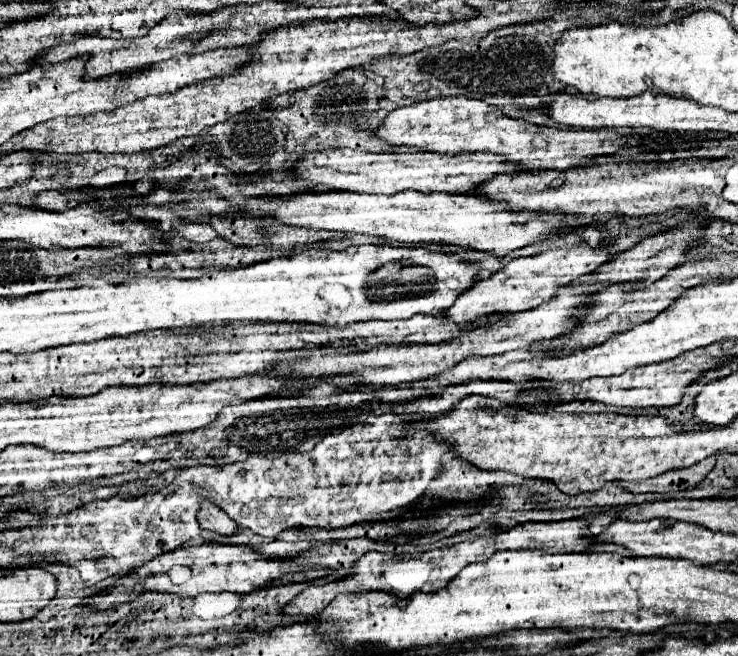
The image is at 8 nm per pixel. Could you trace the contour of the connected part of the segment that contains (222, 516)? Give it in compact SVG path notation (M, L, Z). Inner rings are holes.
M206 501L200 511L202 513L198 515L198 519L200 519L202 529L214 531L218 535L234 535L238 531L238 525L222 509L210 505L210 501Z

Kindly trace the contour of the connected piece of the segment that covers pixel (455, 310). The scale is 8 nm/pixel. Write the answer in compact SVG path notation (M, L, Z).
M580 243L578 247L572 249L550 249L534 257L512 259L506 267L496 271L488 279L478 281L476 285L472 285L472 289L466 289L454 301L454 305L446 309L442 315L456 325L466 325L478 321L480 317L488 317L496 313L504 315L504 313L534 309L536 305L550 301L552 295L558 291L558 287L570 285L586 273L594 273L602 265L602 261L606 261L606 257L608 257L606 247L590 249L586 243Z

